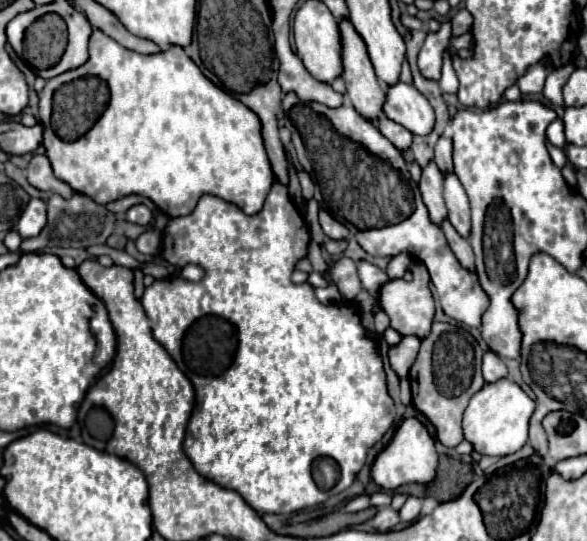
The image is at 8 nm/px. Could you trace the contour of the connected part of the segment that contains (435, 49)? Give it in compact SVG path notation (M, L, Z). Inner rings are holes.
M444 22L440 24L438 32L428 32L424 46L418 54L418 68L422 72L424 78L430 80L440 80L440 70L442 70L442 60L444 60L444 52L448 48L450 42L450 24Z

